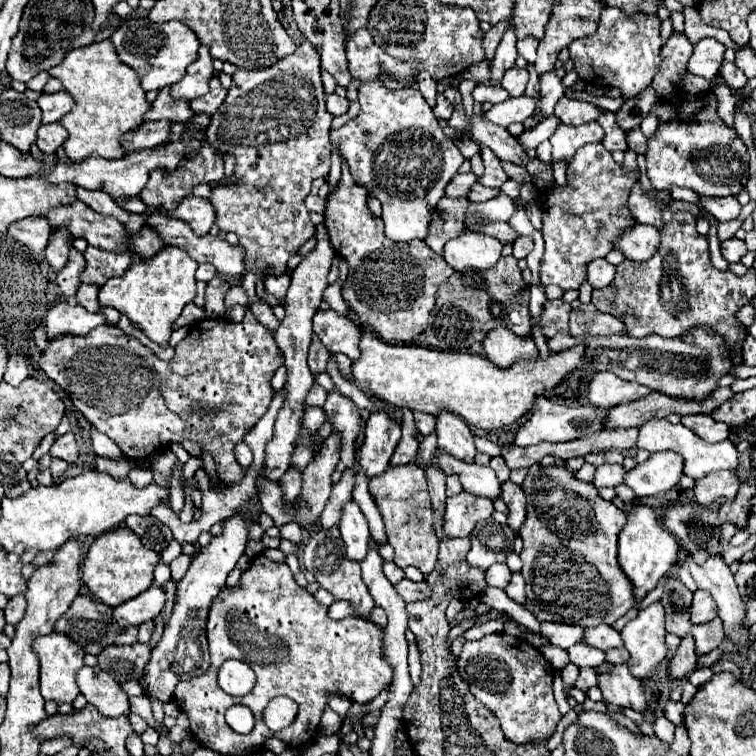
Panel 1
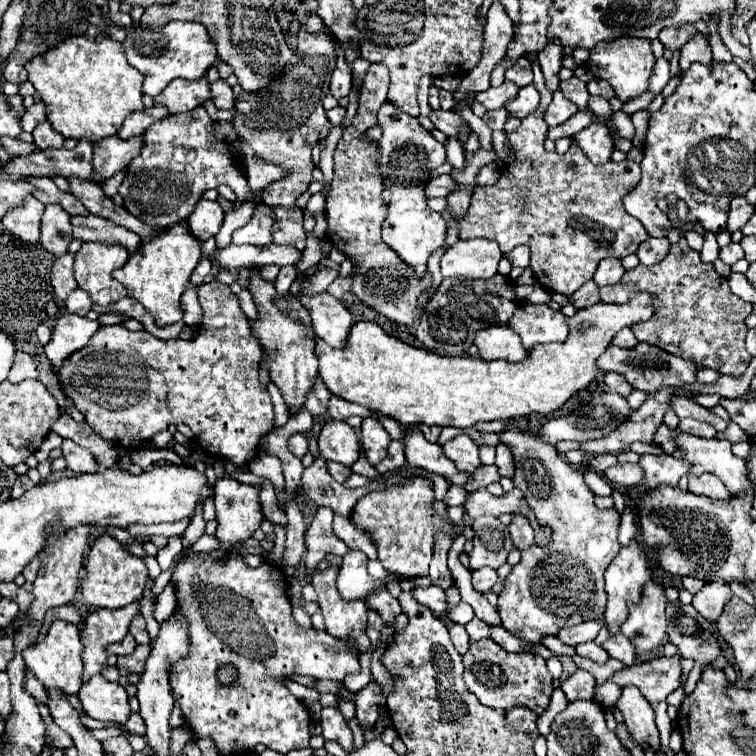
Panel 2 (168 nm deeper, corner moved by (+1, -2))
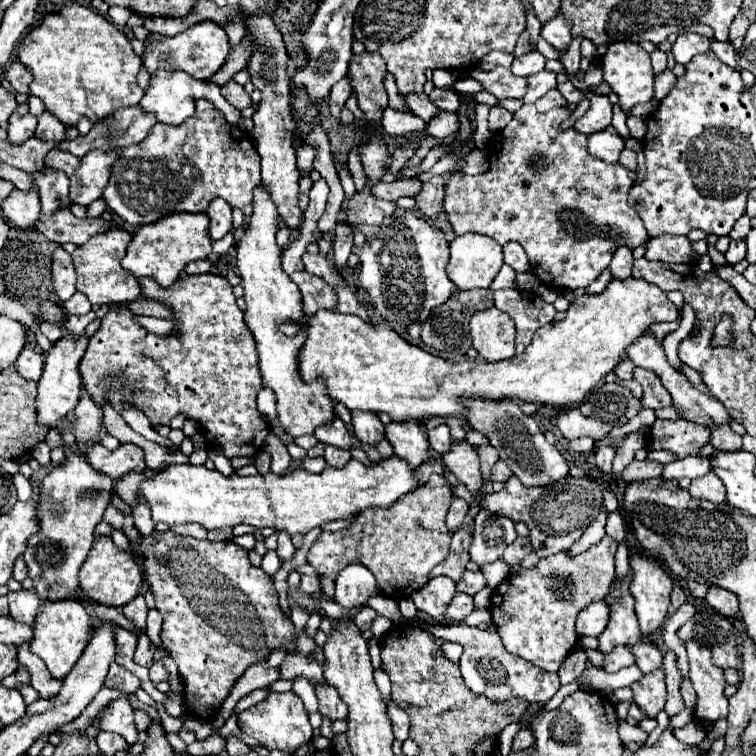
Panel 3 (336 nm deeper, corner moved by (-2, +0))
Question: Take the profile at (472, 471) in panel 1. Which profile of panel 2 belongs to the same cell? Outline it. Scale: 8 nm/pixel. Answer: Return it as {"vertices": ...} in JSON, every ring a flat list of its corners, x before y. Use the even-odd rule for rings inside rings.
{"vertices":[[405,428,405,458,407,464,413,468,427,470,431,474,439,474,451,484,463,486,471,476,463,476,463,472,455,472,455,466,447,456,443,456,443,450,439,444,431,444,425,440,425,436,419,432,419,428]]}

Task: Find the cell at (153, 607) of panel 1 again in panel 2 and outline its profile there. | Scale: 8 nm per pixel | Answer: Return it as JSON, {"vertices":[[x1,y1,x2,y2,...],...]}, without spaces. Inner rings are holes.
{"vertices":[[139,602,127,604,127,608,111,610,103,608,85,620,85,626,81,630,81,642,83,642,83,682,87,682,91,676,99,674,107,666,107,646,113,642,119,642,125,638,131,616,139,614]]}

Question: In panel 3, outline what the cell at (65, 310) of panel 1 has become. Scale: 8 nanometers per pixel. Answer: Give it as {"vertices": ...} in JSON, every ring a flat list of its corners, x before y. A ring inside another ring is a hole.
{"vertices":[[66,334,58,342,54,342,52,348,48,350,44,374,38,380,38,404,36,404,36,408,38,408,38,422,42,426,54,428,60,418,64,418,70,410,76,408,78,398,80,398,80,386,82,386,80,372,78,372,78,362,82,360,82,356,86,352,88,340,90,338,86,334,82,334,78,338,72,336,72,334]]}

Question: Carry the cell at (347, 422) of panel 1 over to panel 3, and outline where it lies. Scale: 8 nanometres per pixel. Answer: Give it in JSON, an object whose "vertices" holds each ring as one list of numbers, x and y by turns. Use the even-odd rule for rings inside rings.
{"vertices":[[326,444,326,448,324,448,324,460,326,460,330,466,342,468,348,460,352,460,352,454,350,454,350,450,346,450,346,448,338,448,338,446]]}

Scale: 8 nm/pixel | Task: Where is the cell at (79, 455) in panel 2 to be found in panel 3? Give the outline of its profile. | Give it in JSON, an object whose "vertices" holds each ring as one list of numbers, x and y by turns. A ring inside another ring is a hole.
{"vertices":[[92,444,84,458,90,466,94,466,94,470,104,472,114,480,122,478,130,470,146,470,144,450,134,444,122,444,116,452,110,452,102,444]]}

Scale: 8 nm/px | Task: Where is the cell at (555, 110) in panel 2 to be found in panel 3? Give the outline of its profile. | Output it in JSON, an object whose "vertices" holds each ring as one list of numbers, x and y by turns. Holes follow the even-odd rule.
{"vertices":[[550,90,550,94,546,94,544,98,540,98,536,102,536,110,538,112,548,112,552,108,562,108,562,106,568,106,568,102,558,90]]}

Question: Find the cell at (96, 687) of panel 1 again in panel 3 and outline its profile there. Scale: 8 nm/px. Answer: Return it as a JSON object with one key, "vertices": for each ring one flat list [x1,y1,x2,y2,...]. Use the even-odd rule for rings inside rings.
{"vertices":[[116,698,104,706,102,718,100,718,100,730,104,732,116,732,126,742,134,744,138,730,134,726,134,708,130,706,128,698]]}

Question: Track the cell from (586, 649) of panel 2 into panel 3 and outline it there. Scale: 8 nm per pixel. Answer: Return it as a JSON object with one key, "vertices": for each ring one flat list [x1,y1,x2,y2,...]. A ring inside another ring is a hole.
{"vertices":[[626,646,614,648,610,654,604,654,604,670,606,672,618,672,624,666,634,664,634,656]]}

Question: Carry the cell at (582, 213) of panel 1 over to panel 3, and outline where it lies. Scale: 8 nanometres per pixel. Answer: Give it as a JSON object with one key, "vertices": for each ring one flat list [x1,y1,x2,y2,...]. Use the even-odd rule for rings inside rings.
{"vertices":[[524,104,518,112,514,112,514,118,510,120,510,124,496,132,486,148,488,152,488,160,490,160,490,168,486,174,480,174,480,176,452,176,450,178,450,184,446,186,446,198,444,198,444,210,448,214,448,220,454,228,454,232,460,236,460,234,466,234,466,232,478,232,478,234,486,234,490,238,494,238,498,244,506,244,506,242,518,242,526,254,528,254,528,260,530,260,530,266,532,266,532,272,534,276,554,288,554,290,576,290,576,288,586,288,608,264,610,264,610,258,612,254,618,250,618,246,628,246,630,250,642,246,644,242,648,242,648,234,646,234,646,228,642,226,642,220,638,218,638,214,628,206,628,190,630,186,634,184,636,180,636,170,630,170,630,168,624,168,622,164,606,164,598,158,592,158,588,154,588,138,584,134,578,134,576,130,568,128,566,132,560,132,560,122,564,122,568,118,566,110,564,108,558,108,558,110,550,110,546,114,538,114,534,104]]}

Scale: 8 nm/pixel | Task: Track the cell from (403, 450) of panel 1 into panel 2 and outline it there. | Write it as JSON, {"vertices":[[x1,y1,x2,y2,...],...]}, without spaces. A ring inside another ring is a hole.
{"vertices":[[393,440,389,444,389,450,387,450,387,458,383,462,379,462,375,468,381,472,381,474,387,474,387,472,393,472,397,468,401,468,405,464,405,456,403,456,403,444,399,440]]}

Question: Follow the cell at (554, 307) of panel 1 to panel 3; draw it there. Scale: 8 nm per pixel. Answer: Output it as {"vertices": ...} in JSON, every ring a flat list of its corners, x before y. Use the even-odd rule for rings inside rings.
{"vertices":[[518,288,496,290,494,304,504,310,516,324,516,354,532,342,532,334,554,320,556,308,532,292,518,292]]}

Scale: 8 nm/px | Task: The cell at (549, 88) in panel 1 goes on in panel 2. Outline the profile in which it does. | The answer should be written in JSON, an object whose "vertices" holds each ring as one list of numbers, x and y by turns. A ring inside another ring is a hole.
{"vertices":[[549,40,547,46,543,50,537,52,537,60,541,64,541,70,545,74,545,80,547,80,547,88,551,92,559,90,559,70,561,70,561,60,563,60,563,46,559,40]]}

